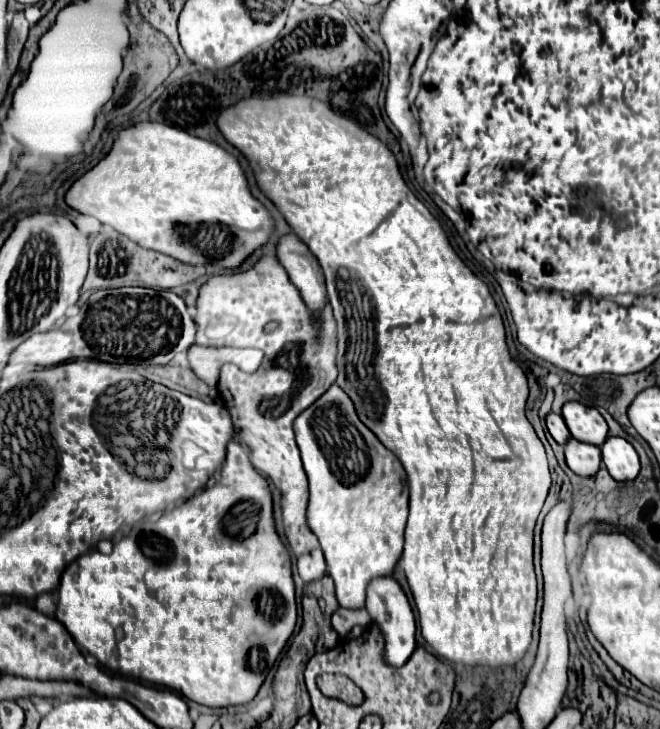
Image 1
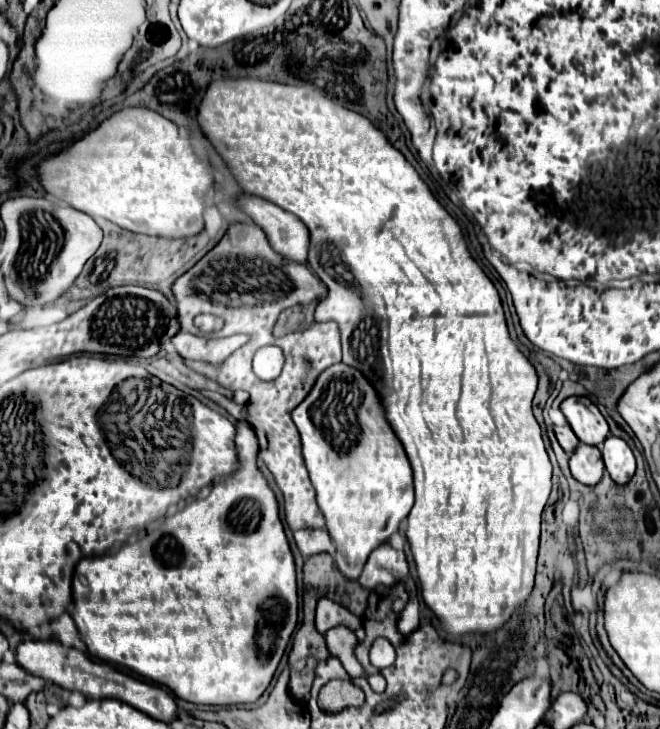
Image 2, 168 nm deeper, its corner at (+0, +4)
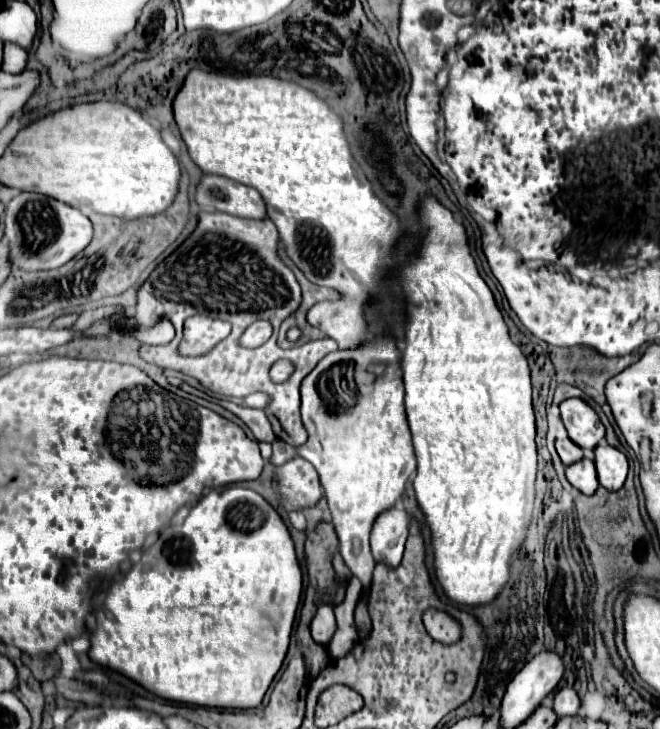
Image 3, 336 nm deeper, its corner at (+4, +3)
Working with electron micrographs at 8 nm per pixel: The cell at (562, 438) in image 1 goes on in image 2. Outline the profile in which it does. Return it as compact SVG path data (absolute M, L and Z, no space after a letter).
M569 425L556 426L554 428L554 433L560 447L562 447L568 455L572 455L580 441L572 431L571 427Z

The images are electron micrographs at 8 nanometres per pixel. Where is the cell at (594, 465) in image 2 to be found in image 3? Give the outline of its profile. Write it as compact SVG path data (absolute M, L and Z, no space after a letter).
M586 456L584 460L578 460L578 464L570 464L566 468L566 478L574 488L578 488L586 496L594 494L598 488L596 466L594 466L594 460L590 456Z

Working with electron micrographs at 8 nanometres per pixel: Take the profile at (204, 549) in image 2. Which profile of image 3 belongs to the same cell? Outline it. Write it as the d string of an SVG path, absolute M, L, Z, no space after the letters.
M232 486L232 488L224 488L222 492L212 490L188 512L182 524L160 530L158 540L148 550L142 552L140 564L134 564L126 574L118 578L100 580L100 592L102 592L102 602L100 604L94 602L96 628L90 632L88 656L92 658L92 662L120 672L122 676L144 686L148 692L152 694L156 692L156 696L166 700L194 704L194 706L212 706L212 708L256 708L260 706L268 686L272 684L286 656L290 644L290 632L293 631L296 610L302 594L302 572L296 560L290 532L284 526L282 518L276 514L276 510L254 490Z

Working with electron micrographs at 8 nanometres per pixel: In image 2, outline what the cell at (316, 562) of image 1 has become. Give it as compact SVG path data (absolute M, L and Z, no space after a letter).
M298 529L294 531L294 539L298 549L302 551L304 559L308 559L308 555L320 553L320 551L328 551L330 555L334 555L334 541L330 537L330 533L326 529Z

